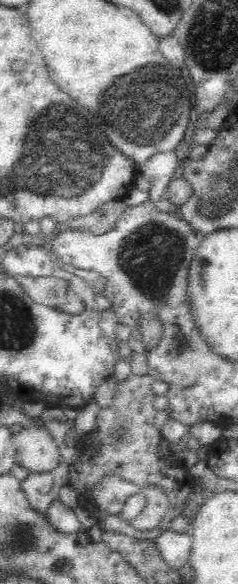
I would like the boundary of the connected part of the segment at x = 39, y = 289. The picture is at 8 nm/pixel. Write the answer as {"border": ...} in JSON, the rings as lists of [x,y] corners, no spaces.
{"border":[[[36,276],[22,278],[19,283],[26,284],[26,294],[38,304],[73,315],[84,312],[85,304],[63,280],[58,282],[50,276]]]}

